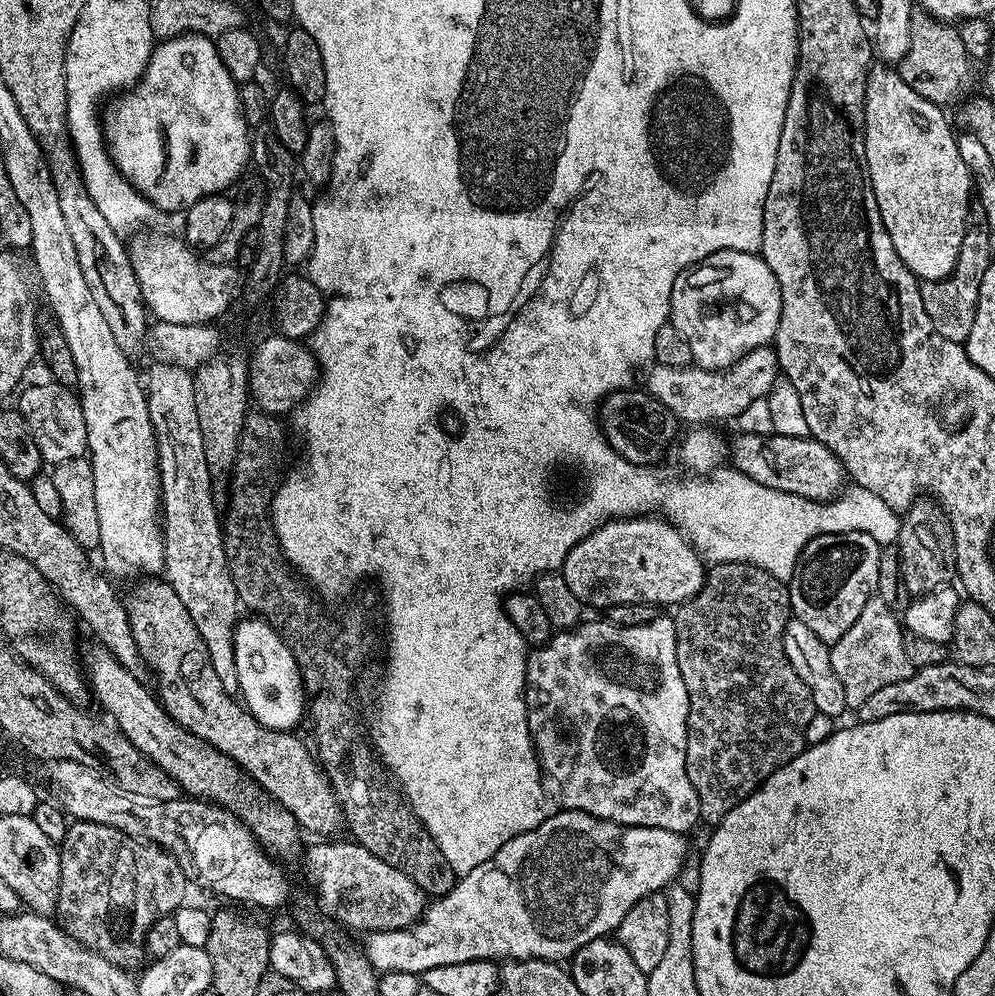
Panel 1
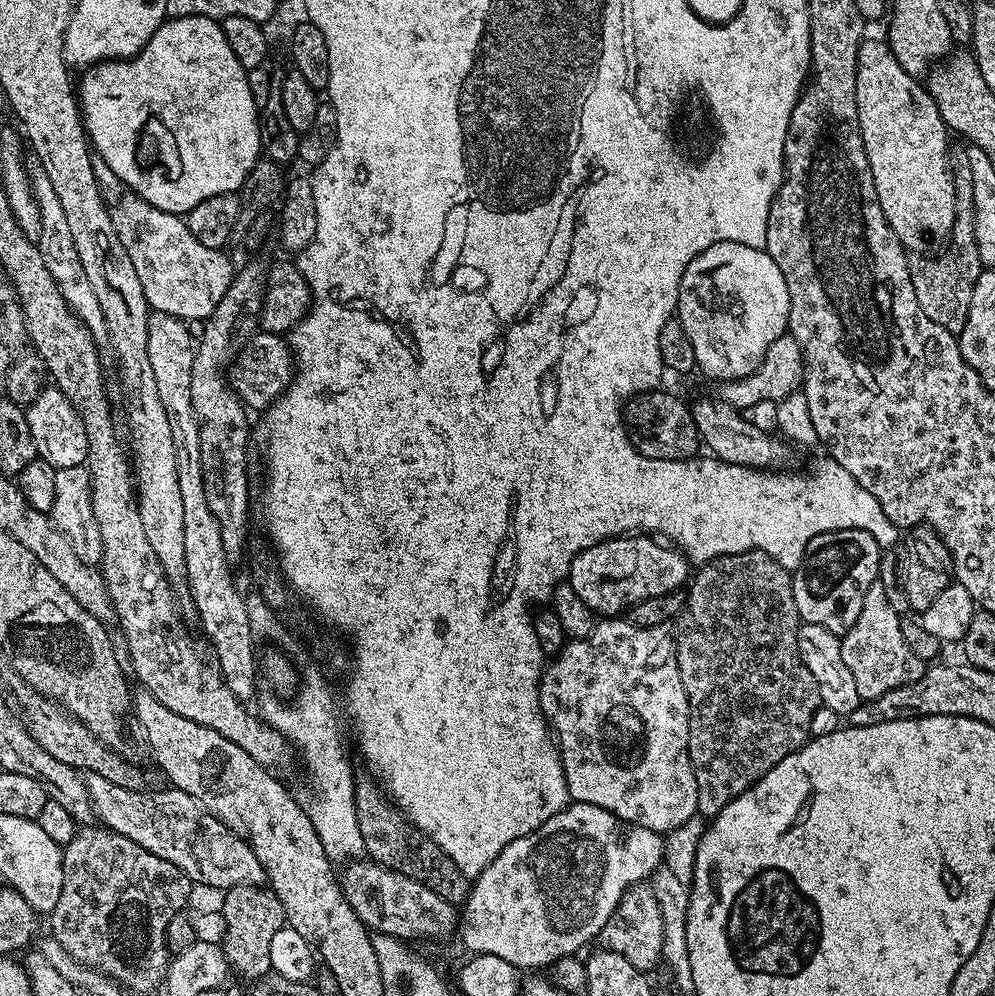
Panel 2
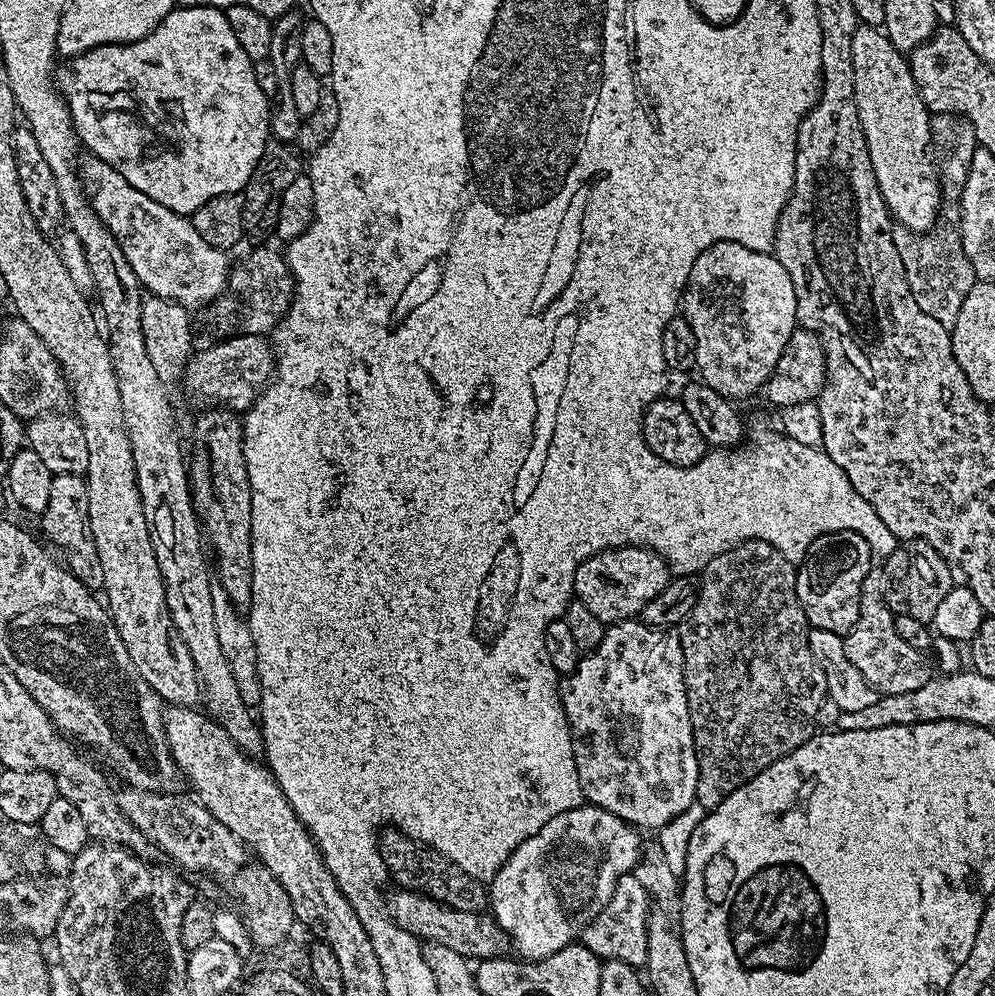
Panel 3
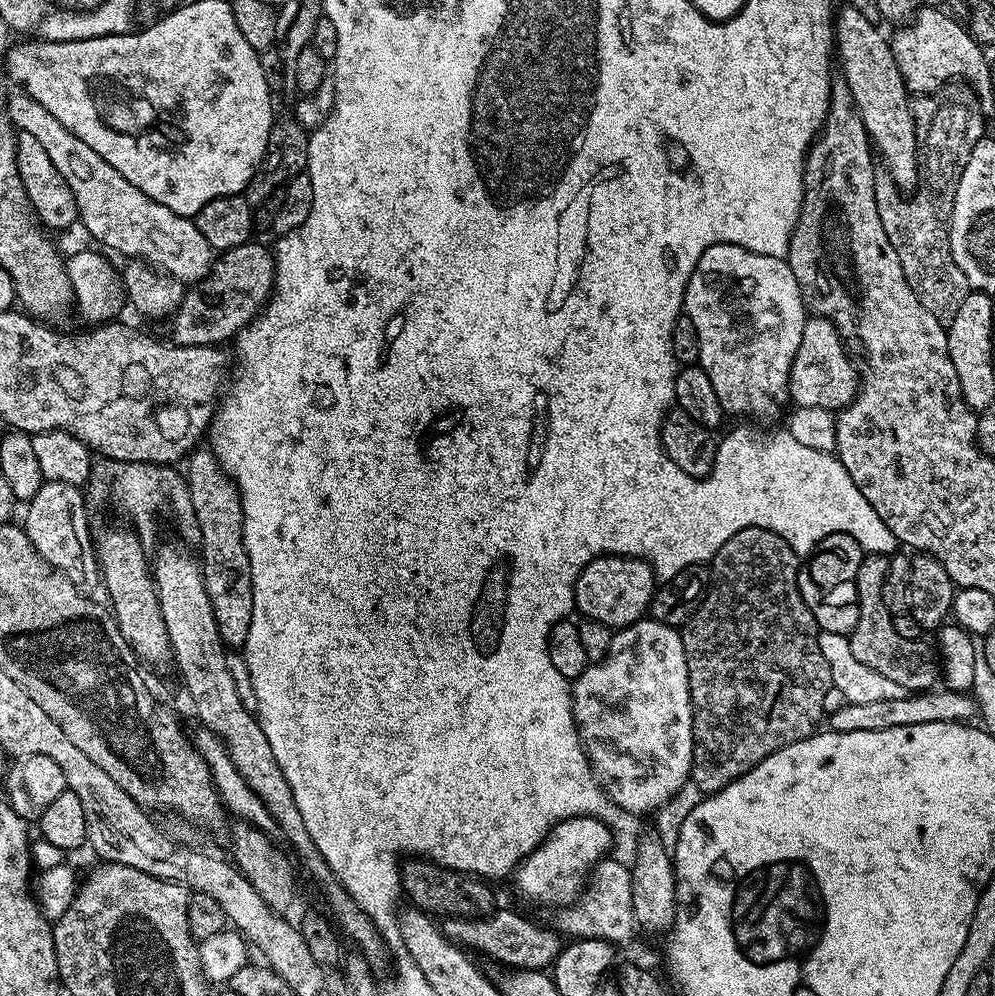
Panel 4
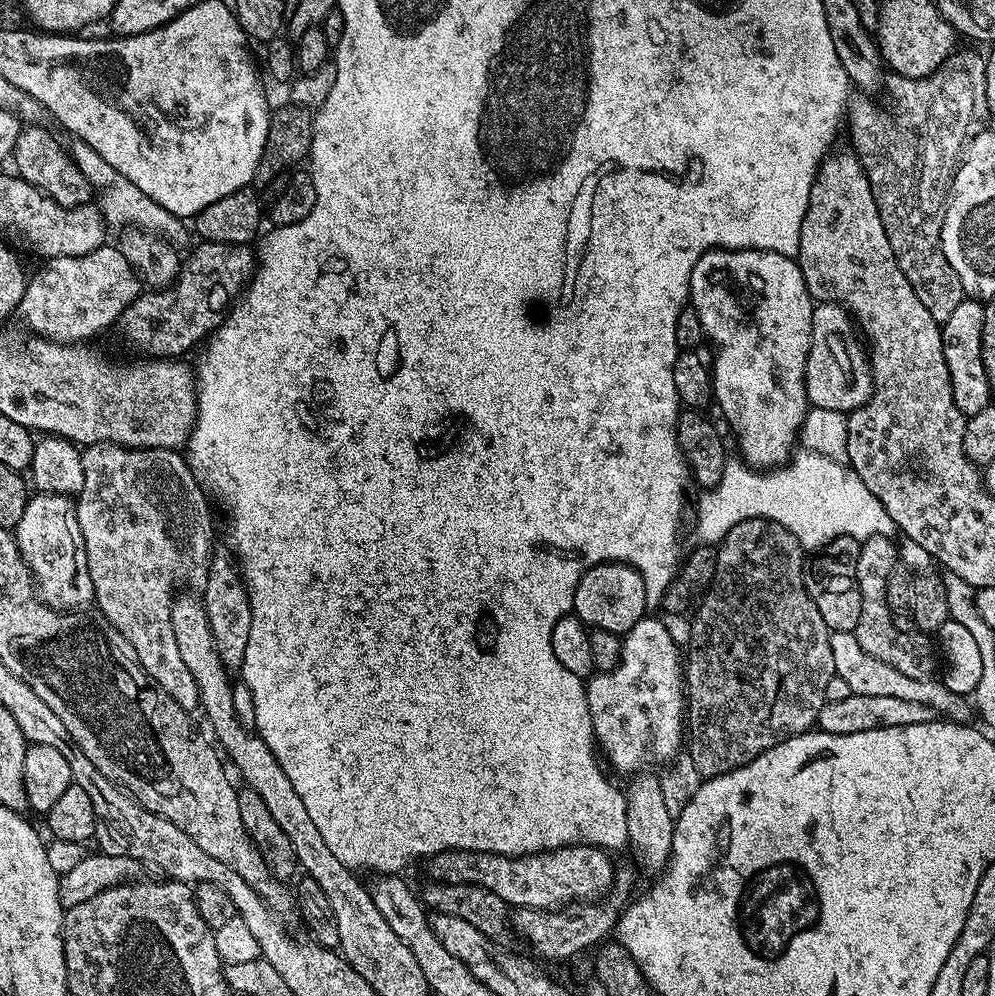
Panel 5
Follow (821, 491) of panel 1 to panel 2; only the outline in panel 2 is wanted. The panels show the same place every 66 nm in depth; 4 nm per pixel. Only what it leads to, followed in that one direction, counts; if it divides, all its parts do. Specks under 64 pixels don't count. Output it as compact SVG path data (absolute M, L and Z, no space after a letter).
M719 398L691 401L690 407L701 445L705 449L709 448L721 460L721 465L733 464L761 470L784 470L789 467L787 464L792 460L793 445L785 442L779 435L771 436L758 425L751 424L741 409L732 408Z

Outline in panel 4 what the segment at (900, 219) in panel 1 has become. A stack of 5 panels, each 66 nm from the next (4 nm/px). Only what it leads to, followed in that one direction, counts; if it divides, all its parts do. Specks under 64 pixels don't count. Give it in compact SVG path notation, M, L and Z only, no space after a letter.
M847 2L841 3L841 8L839 5L834 12L834 50L838 55L839 65L841 62L844 66L842 78L850 86L850 94L854 94L856 109L866 126L868 139L878 153L879 159L880 156L884 159L883 167L888 171L897 188L912 190L917 187L916 179L919 181L922 176L922 157L918 151L918 120L914 115L914 104L912 108L911 102L908 101L910 99L908 86L898 70L898 62L894 62L889 37L883 36L876 27L877 25L870 18L854 10L854 6L850 6Z

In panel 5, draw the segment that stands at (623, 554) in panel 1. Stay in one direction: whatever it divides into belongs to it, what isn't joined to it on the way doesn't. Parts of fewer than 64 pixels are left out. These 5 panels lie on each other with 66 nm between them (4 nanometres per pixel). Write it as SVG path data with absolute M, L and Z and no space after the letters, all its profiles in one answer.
M599 564L582 574L574 590L572 612L589 629L601 628L623 634L644 619L649 611L648 595L648 583L642 582L642 574L638 570L628 564Z

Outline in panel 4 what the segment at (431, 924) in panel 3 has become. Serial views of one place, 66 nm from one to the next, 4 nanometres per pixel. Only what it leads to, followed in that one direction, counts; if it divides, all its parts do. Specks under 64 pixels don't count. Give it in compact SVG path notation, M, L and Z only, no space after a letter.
M502 908L479 918L445 919L442 931L452 943L461 945L473 953L485 952L486 955L501 960L504 966L513 966L518 970L522 968L544 970L552 966L562 949L561 933L552 928L552 932L548 928L539 928L522 913Z

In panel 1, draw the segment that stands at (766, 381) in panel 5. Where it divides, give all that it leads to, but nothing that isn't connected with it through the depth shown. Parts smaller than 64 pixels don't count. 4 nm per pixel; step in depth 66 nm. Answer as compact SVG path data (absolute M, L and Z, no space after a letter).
M722 250L702 258L697 264L690 265L682 274L678 274L670 294L668 314L678 334L682 334L686 342L690 342L690 354L699 367L728 368L755 348L771 345L775 341L781 310L782 298L778 282L770 266L766 266L764 257L754 252Z

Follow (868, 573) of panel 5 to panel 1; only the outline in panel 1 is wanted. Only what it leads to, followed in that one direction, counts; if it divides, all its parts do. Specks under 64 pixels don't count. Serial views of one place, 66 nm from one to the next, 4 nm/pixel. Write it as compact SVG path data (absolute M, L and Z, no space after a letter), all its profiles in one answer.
M872 595L866 606L862 606L862 614L858 614L854 626L850 626L850 630L846 630L846 634L842 634L842 638L838 638L838 642L830 648L832 669L834 674L838 674L838 682L842 682L844 702L849 709L859 710L862 702L866 702L870 694L882 690L882 686L890 686L890 682L902 682L902 678L912 676L914 669L910 658L906 658L905 639L906 632L902 627L901 617L879 595Z

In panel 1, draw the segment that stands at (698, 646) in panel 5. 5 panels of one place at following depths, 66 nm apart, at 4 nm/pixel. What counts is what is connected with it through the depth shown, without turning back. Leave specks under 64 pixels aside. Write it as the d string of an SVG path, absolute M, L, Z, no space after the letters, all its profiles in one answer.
M726 562L725 564L714 564L707 569L704 589L692 600L686 600L675 609L674 619L676 621L676 657L678 658L678 670L682 670L682 682L686 682L688 691L688 737L686 738L686 774L690 774L690 786L698 794L700 803L700 819L708 826L715 826L747 798L752 791L760 787L764 780L774 770L786 766L786 762L804 751L806 743L804 735L806 728L811 722L814 713L812 707L812 691L808 683L803 680L790 666L784 649L784 631L792 616L792 603L788 597L788 589L785 581L774 578L766 570L762 570L753 564L742 562Z

